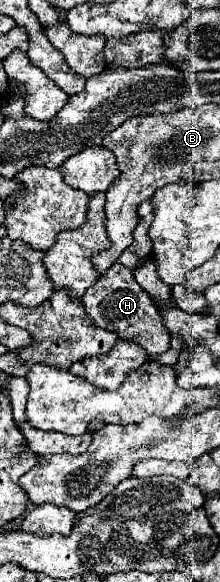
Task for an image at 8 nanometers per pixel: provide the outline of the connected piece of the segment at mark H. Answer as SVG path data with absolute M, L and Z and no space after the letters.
M113 263L101 277L99 281L85 291L81 299L87 317L101 329L115 333L121 339L135 341L139 347L143 347L151 357L159 355L169 349L169 333L165 331L161 323L159 309L155 307L153 299L145 289L137 285L133 279L133 271L121 263Z

